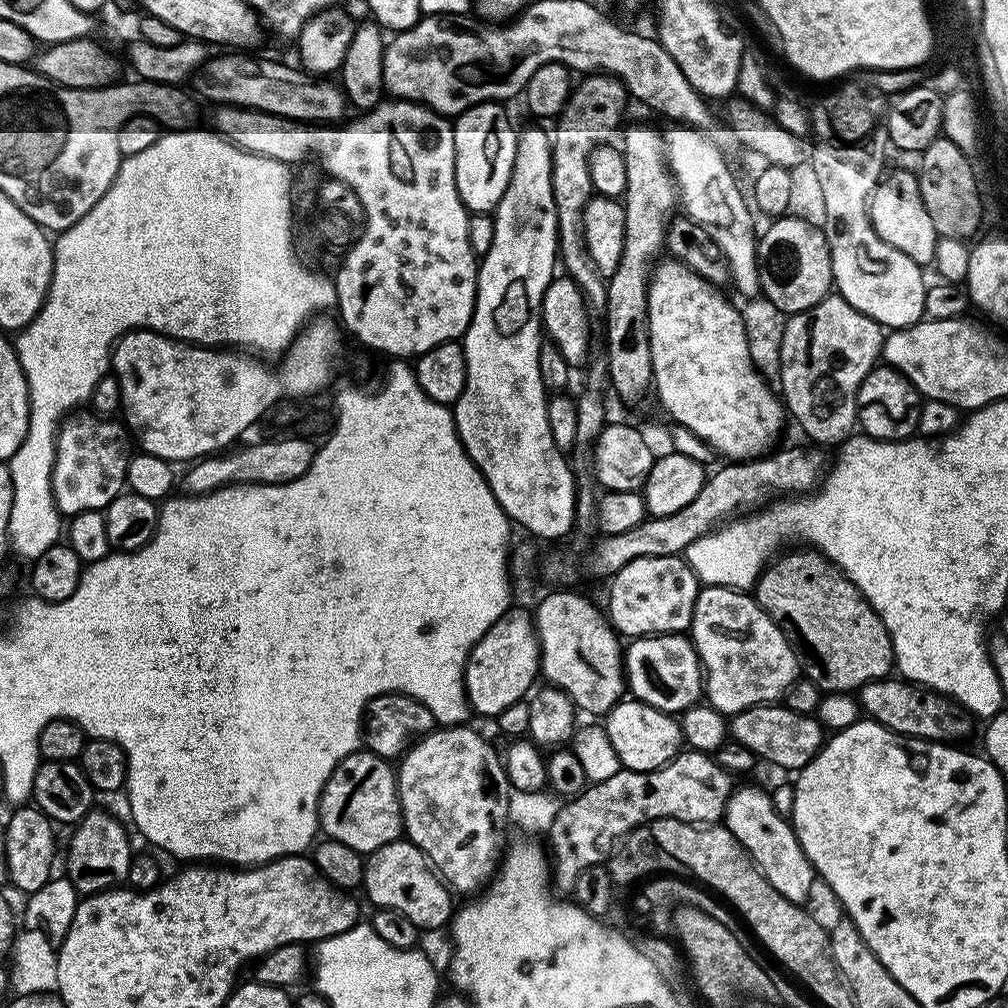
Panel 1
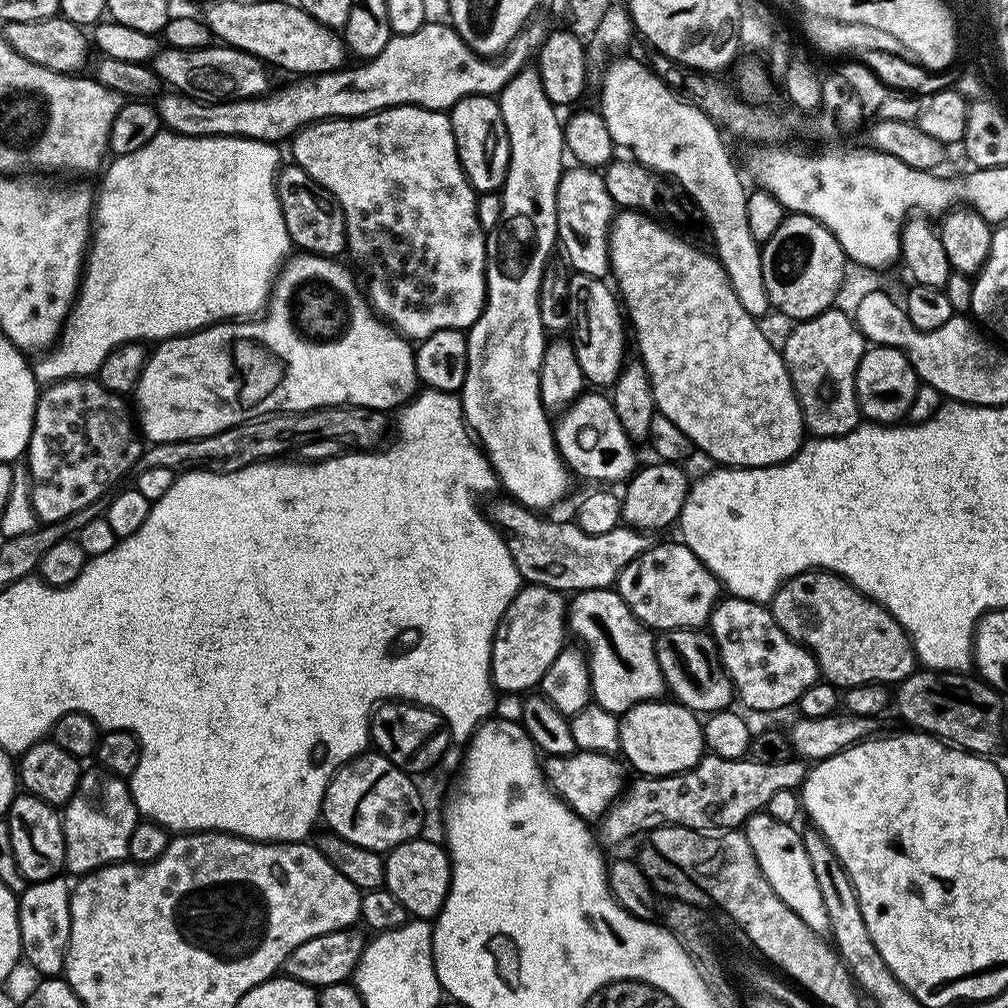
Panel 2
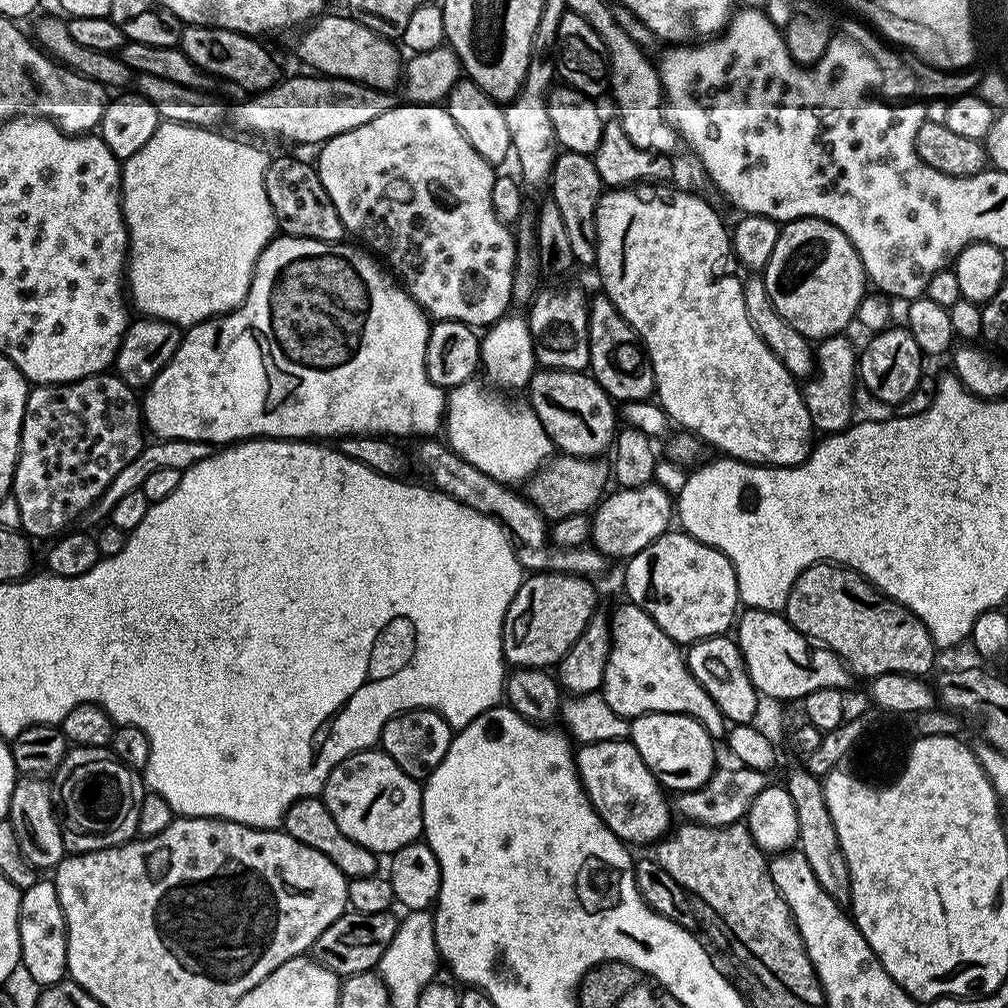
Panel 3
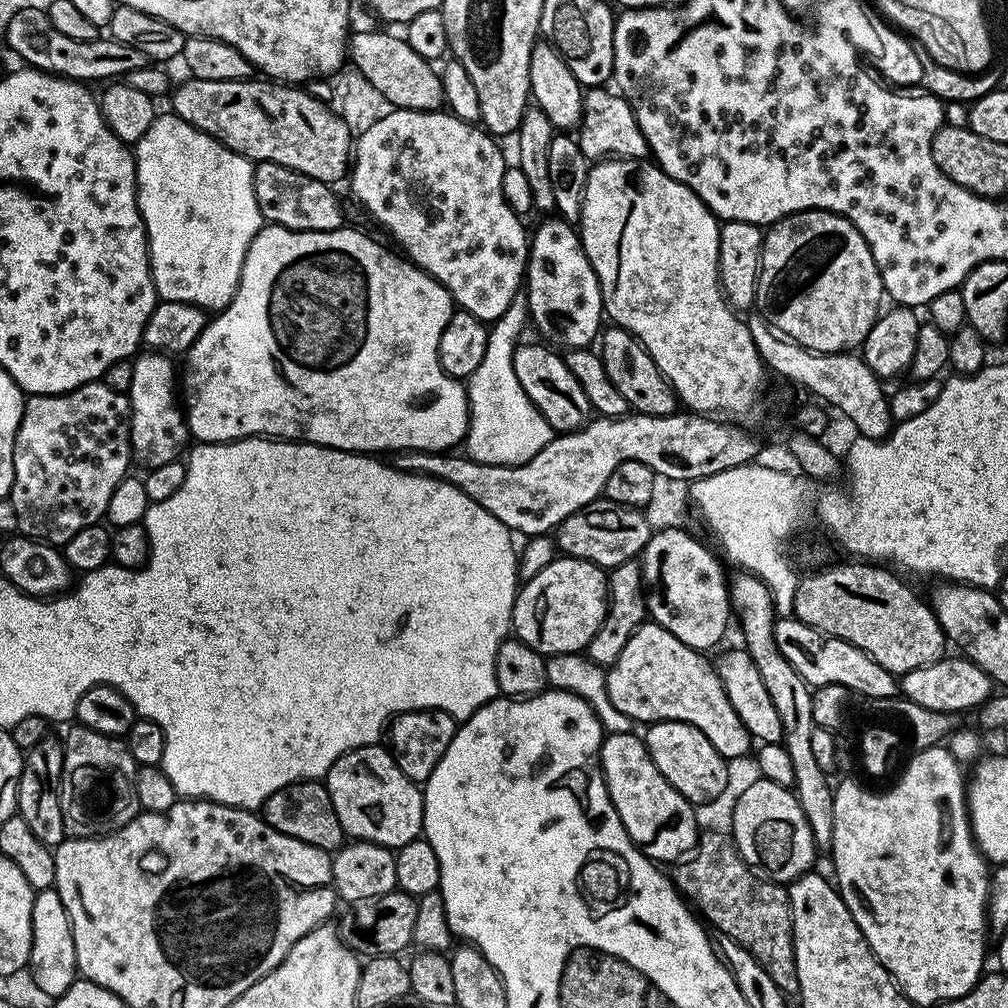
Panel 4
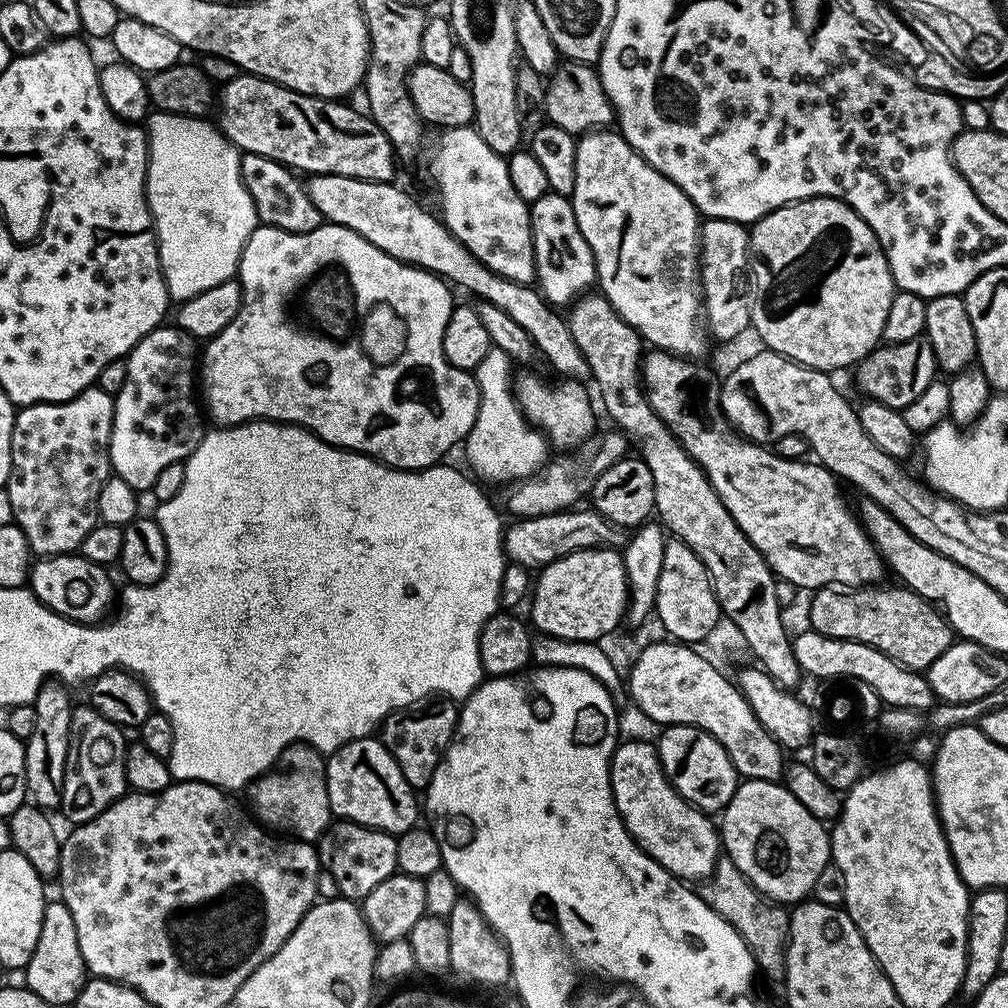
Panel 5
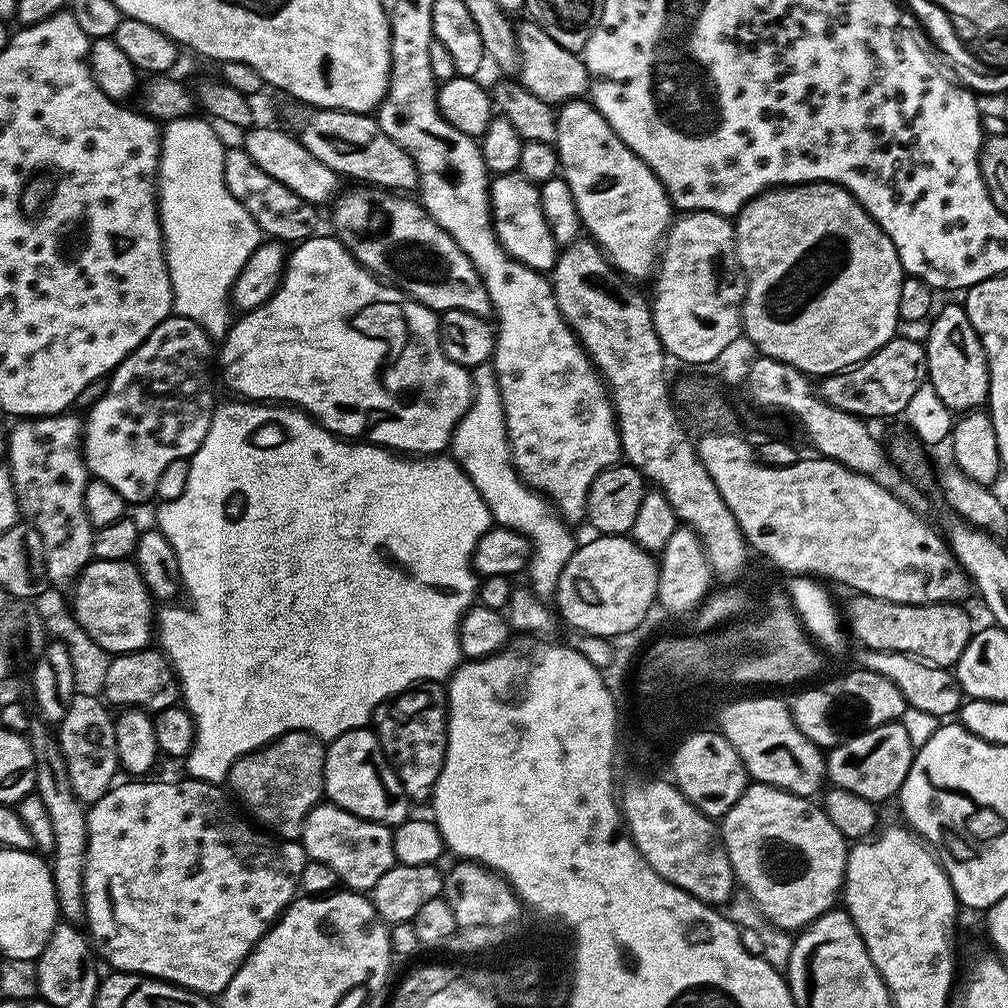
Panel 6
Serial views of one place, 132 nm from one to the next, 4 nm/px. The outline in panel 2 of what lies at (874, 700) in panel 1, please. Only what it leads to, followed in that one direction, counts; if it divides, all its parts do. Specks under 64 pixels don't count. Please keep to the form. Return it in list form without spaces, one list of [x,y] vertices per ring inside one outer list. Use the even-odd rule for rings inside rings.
[[[917,670],[911,676],[907,676],[894,688],[894,708],[905,720],[909,729],[923,732],[937,740],[947,742],[957,748],[963,748],[966,752],[974,752],[978,756],[988,756],[1000,744],[1000,723],[1004,720],[1004,708],[1000,705],[1002,696],[995,689],[973,678],[971,675],[958,672],[929,672]]]

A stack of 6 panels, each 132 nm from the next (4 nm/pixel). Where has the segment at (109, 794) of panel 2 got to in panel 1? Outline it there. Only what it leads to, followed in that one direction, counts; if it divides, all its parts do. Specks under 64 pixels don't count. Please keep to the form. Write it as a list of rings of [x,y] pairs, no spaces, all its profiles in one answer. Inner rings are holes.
[[[93,810],[71,829],[72,841],[68,844],[66,879],[76,887],[81,897],[106,892],[127,881],[134,849],[128,845],[129,829],[125,828],[110,813]]]

